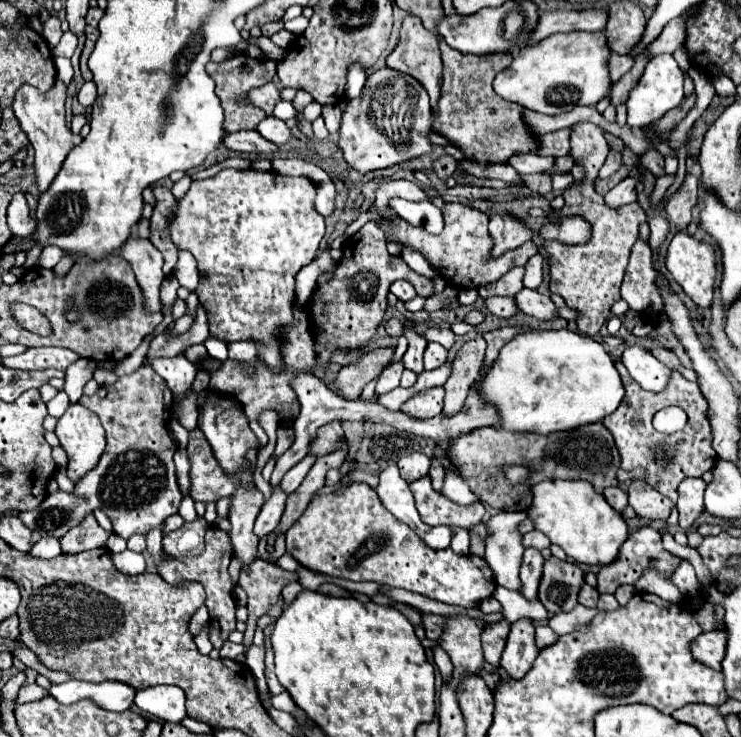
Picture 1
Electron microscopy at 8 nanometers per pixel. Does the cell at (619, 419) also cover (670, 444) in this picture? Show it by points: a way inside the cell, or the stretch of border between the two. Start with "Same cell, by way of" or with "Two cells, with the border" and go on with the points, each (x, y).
Same cell, by way of (624, 432)

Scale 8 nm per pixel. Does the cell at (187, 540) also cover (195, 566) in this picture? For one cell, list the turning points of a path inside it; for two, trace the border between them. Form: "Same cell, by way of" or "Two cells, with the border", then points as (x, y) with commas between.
Two cells, with the border (163, 547), (164, 552), (170, 557), (199, 556), (204, 551), (204, 538), (206, 538), (206, 532), (211, 525)

